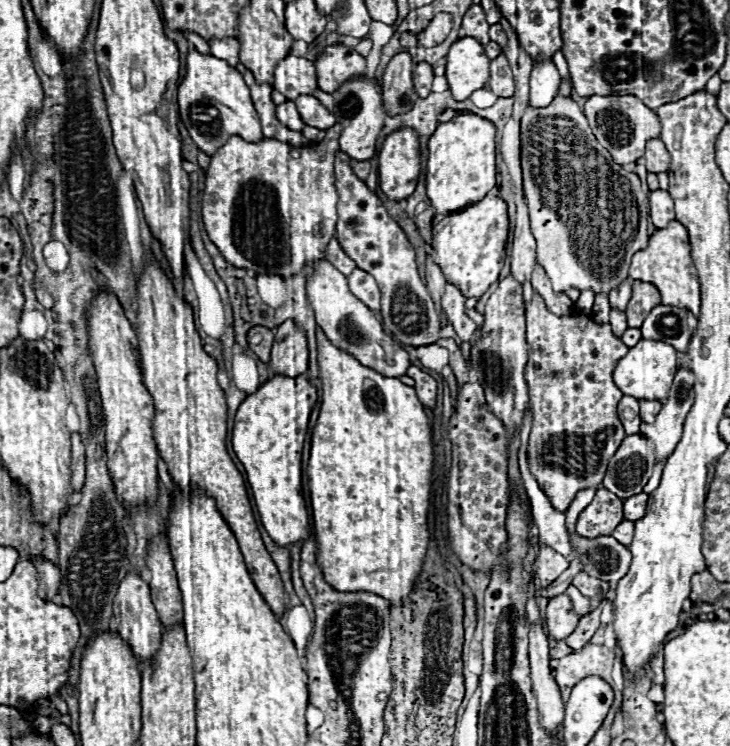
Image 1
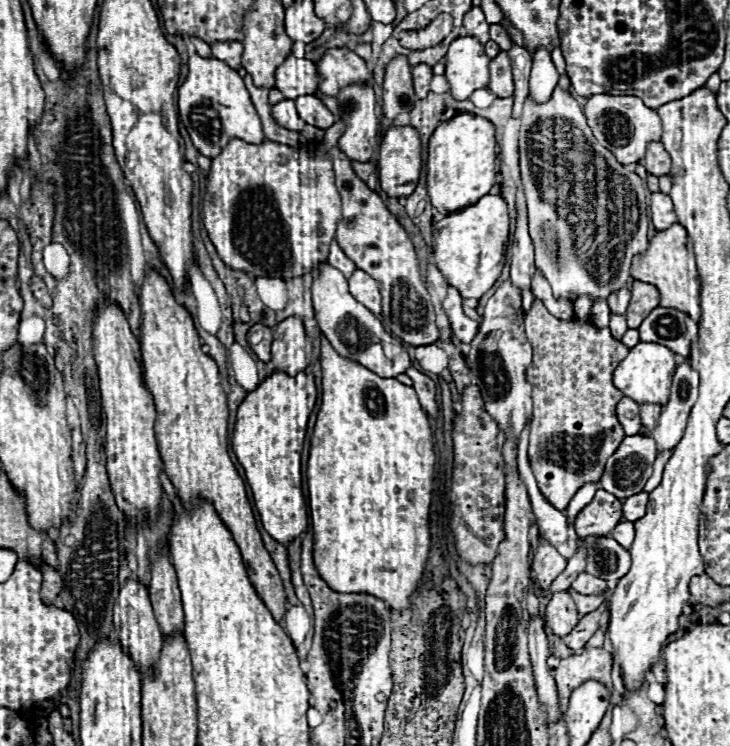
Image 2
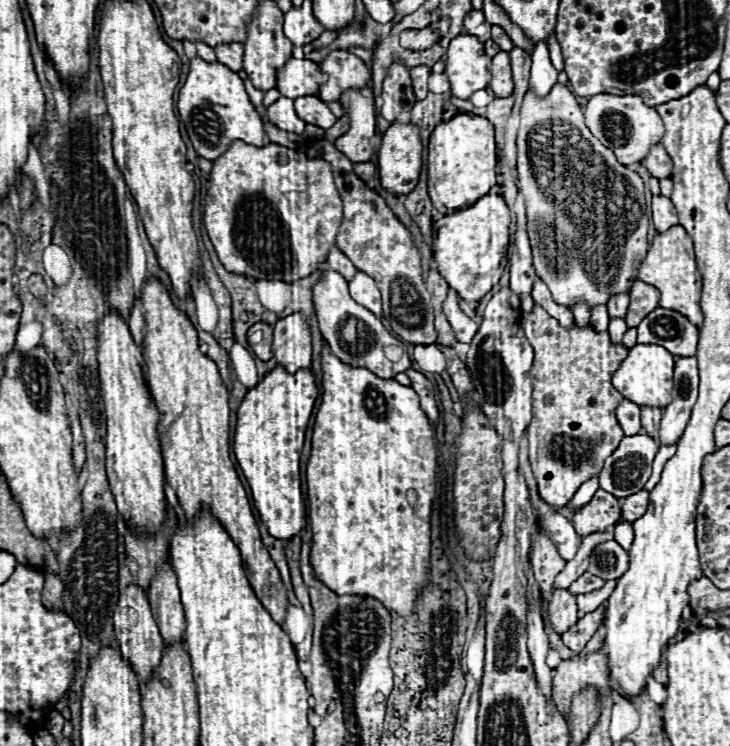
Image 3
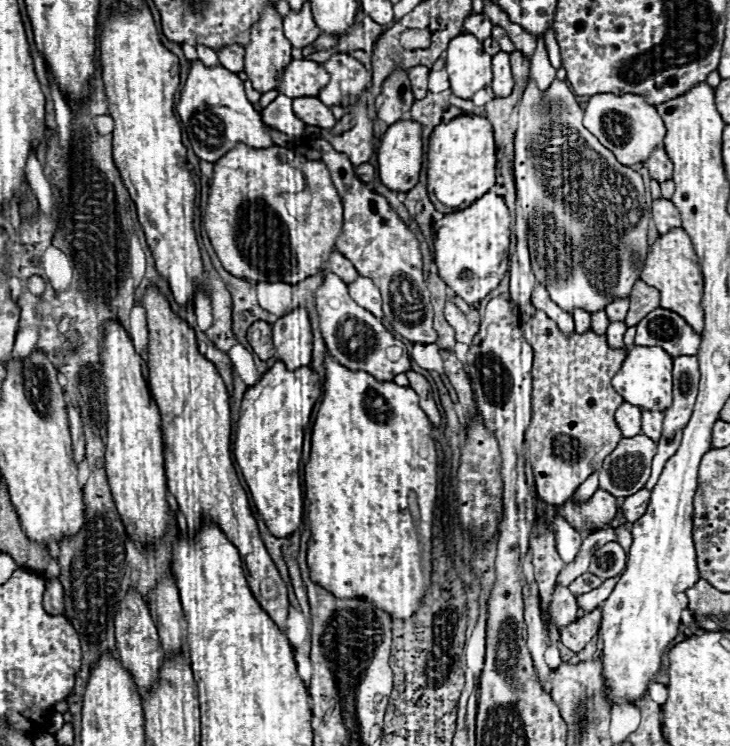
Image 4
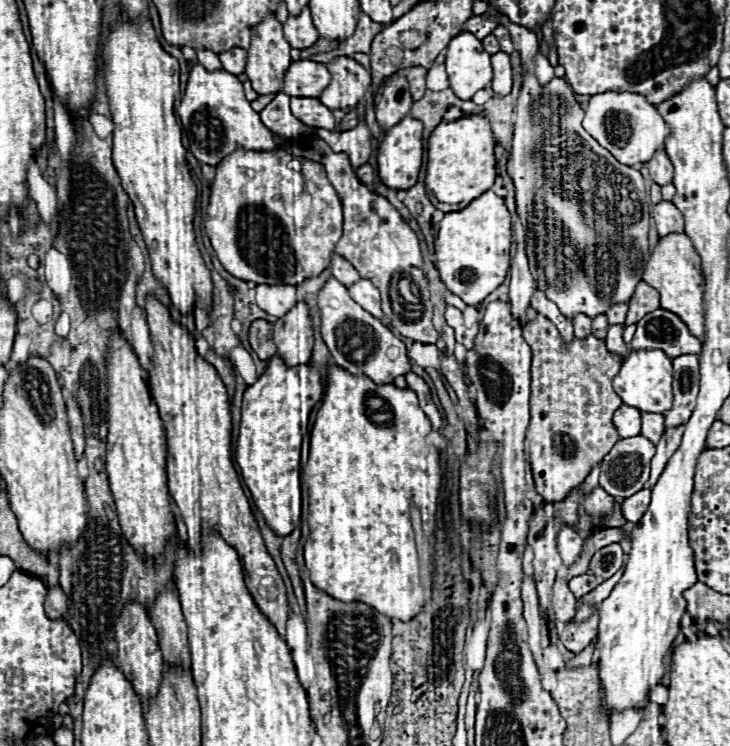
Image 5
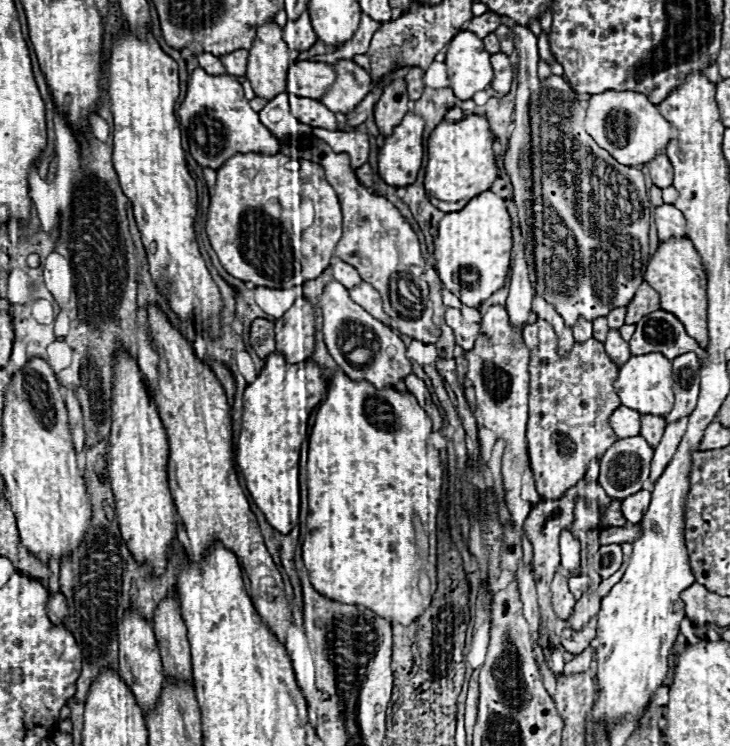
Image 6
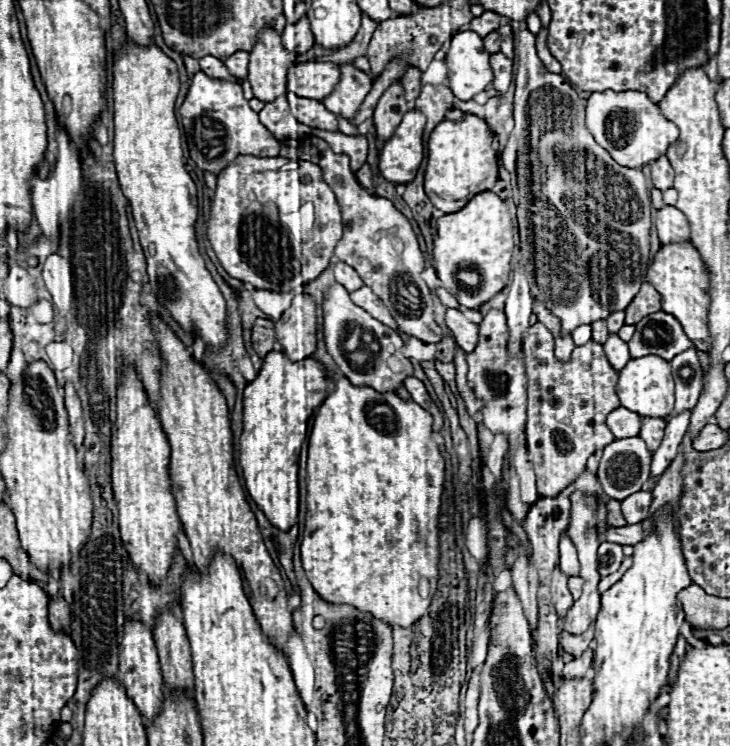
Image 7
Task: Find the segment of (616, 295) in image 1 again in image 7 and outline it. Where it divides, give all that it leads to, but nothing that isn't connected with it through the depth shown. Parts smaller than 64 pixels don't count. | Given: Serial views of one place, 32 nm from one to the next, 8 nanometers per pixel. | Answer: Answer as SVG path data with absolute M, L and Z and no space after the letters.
M620 310L620 312L610 314L608 320L606 320L606 326L608 326L608 332L610 334L618 334L618 330L624 326L624 312Z

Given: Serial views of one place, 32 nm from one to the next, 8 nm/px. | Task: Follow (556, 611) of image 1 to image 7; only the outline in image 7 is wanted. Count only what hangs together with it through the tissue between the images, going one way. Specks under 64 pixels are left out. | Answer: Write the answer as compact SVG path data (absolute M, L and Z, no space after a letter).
M554 568L552 570L552 598L554 598L554 604L556 604L560 618L564 618L572 606L572 596L568 592L566 582L568 582L568 576L562 574L560 568Z

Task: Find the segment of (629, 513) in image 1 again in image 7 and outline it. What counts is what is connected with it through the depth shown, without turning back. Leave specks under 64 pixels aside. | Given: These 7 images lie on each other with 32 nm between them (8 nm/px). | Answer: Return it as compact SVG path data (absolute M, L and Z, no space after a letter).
M634 492L634 496L628 496L626 500L622 500L622 514L626 518L628 524L638 524L648 516L652 504L652 494L650 492Z

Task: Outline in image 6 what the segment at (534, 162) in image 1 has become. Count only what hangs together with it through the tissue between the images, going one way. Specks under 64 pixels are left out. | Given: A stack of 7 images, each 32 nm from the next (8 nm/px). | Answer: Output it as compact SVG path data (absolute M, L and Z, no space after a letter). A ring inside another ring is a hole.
M510 24L510 28L520 60L514 108L516 128L510 136L508 150L504 154L504 164L514 184L514 198L522 200L522 204L518 206L518 218L524 234L524 256L534 292L542 292L542 298L554 304L556 312L564 318L564 324L572 328L578 322L578 318L592 322L600 316L608 316L612 308L628 306L638 286L644 282L644 272L648 264L646 256L650 260L650 198L646 192L644 174L636 168L618 164L584 130L582 124L586 110L580 106L582 102L576 98L576 92L570 88L570 84L556 74L544 80L538 78L536 36L527 27ZM582 166L596 166L596 182L590 178L590 174L576 174ZM594 186L596 196L592 194ZM576 212L584 214L584 224L580 222L580 216Z

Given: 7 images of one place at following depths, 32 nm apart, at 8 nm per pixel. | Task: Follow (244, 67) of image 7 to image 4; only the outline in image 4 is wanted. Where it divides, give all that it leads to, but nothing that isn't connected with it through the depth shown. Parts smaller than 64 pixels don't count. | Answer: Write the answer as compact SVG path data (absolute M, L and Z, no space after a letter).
M238 44L218 50L218 58L220 58L220 64L234 74L244 70L244 48Z

